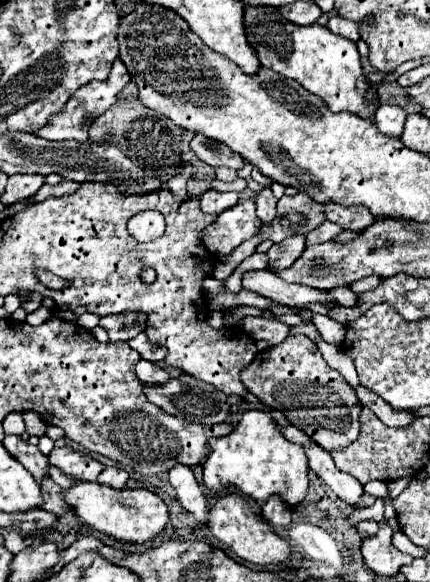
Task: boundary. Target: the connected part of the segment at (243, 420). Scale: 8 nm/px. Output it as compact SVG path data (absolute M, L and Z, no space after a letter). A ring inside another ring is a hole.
M244 411L234 429L224 437L208 441L210 453L204 459L204 483L212 491L222 491L226 485L240 487L238 491L266 503L270 495L280 495L288 505L296 507L308 489L308 463L304 449L284 439L278 423L268 411Z

